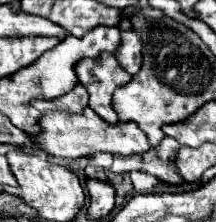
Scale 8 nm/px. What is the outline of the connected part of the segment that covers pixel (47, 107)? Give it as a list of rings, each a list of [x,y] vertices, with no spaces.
[[[76,85],[70,93],[58,97],[58,99],[36,99],[32,101],[32,105],[42,111],[42,113],[50,113],[50,111],[66,111],[66,113],[80,113],[86,105],[88,105],[88,93],[84,89],[84,85]]]

